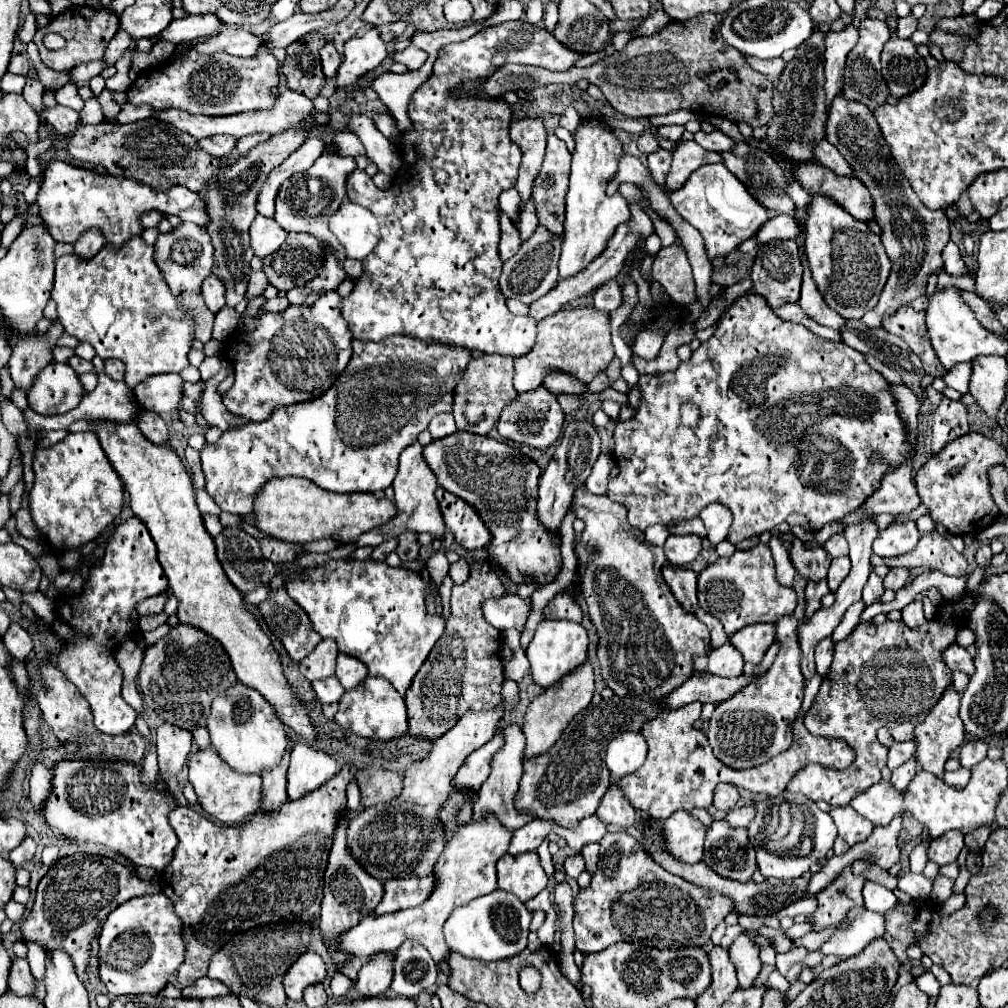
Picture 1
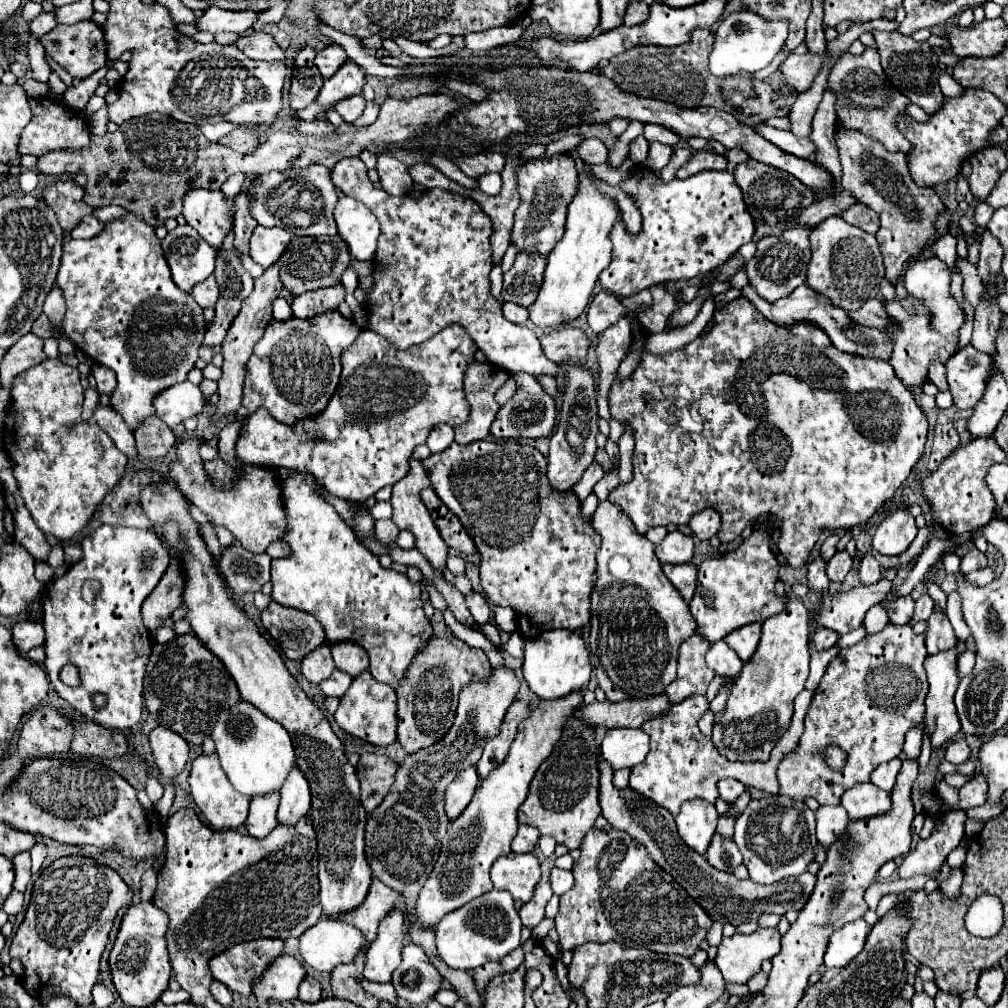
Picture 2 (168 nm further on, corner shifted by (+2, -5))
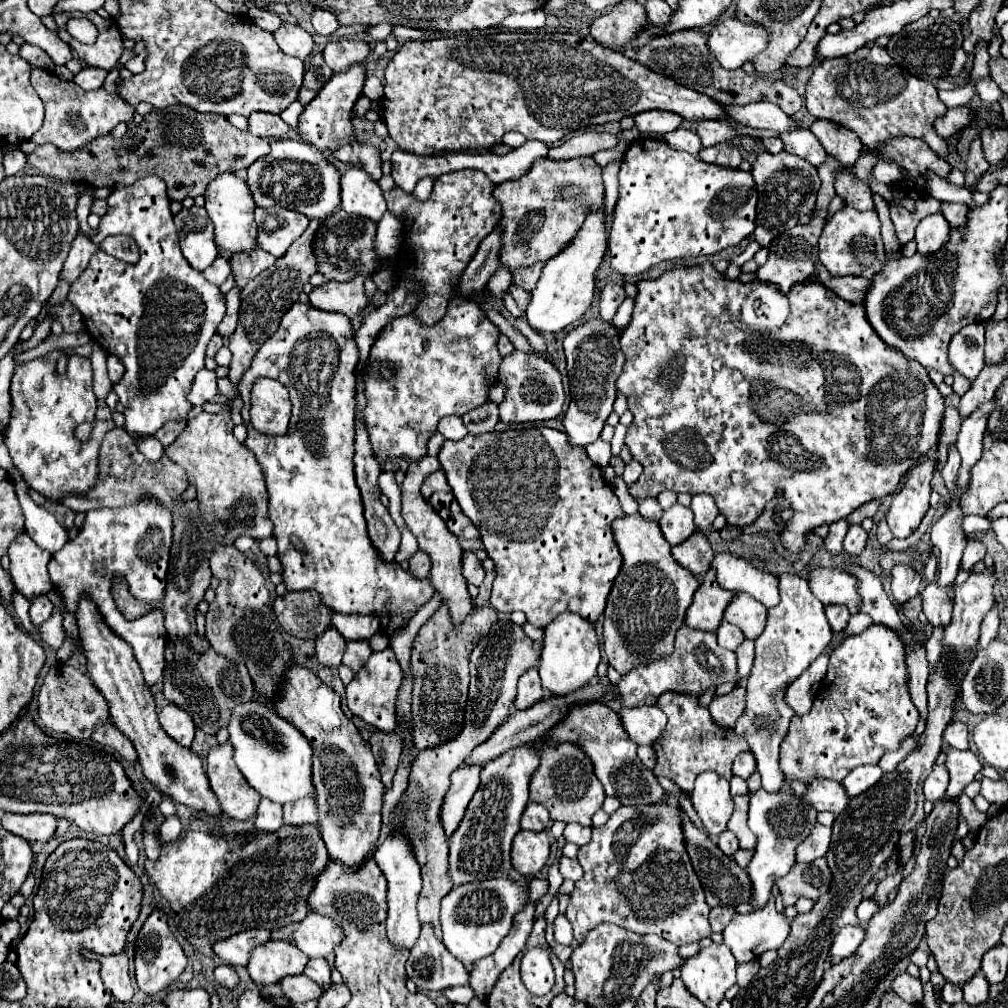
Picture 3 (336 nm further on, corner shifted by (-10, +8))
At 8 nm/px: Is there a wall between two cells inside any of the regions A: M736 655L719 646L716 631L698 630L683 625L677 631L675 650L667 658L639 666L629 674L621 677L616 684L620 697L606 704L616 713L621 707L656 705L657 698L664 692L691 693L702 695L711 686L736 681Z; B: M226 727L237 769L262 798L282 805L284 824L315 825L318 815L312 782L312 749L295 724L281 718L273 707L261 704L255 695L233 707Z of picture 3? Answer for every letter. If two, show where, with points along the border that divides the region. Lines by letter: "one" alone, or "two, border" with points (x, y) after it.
A: one
B: two, border (314, 796), (305, 794), (282, 805)

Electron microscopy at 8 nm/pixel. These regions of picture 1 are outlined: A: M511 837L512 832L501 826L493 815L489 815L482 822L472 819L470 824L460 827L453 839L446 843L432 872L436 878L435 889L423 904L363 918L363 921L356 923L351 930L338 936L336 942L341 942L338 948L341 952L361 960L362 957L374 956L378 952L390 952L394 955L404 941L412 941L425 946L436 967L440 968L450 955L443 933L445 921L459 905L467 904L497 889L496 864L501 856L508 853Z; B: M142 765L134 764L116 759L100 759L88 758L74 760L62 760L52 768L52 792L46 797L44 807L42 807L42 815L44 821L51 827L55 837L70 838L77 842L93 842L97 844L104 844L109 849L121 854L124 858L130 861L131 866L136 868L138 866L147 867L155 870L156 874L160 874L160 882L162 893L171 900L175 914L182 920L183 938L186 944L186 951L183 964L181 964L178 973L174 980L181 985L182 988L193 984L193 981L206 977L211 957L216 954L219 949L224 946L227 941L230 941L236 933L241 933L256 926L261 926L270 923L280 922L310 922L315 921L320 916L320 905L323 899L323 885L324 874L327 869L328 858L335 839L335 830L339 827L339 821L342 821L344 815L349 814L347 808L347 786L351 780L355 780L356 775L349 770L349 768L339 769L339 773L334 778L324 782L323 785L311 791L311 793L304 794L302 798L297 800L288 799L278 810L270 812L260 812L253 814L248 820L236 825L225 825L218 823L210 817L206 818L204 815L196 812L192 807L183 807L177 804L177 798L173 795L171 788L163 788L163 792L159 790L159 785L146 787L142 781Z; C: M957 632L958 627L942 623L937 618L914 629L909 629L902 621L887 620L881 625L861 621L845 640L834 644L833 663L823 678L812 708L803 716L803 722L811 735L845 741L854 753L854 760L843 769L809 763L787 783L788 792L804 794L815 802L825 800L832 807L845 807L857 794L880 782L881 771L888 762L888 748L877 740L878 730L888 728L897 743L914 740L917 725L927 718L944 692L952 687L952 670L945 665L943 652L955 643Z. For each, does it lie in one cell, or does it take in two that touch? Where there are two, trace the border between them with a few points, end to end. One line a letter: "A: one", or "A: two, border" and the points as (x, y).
A: one
B: two, border (179, 806), (168, 815), (168, 823), (176, 835), (177, 842), (172, 858), (161, 874)
C: one

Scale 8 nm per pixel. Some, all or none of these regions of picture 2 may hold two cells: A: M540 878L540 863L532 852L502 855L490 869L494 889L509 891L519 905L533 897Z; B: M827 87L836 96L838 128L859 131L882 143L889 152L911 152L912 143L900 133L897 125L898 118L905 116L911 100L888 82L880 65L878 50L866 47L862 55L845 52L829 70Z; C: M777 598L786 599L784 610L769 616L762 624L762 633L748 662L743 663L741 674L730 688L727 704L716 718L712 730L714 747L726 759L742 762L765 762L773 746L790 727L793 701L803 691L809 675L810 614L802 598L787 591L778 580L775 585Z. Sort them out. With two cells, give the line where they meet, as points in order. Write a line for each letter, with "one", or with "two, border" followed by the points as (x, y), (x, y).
A: one
B: one
C: one

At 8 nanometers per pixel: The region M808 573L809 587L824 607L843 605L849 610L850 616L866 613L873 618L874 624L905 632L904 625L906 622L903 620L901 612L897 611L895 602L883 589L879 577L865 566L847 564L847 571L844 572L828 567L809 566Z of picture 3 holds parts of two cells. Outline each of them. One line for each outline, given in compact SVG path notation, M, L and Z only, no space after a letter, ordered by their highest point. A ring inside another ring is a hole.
M847 564L847 571L859 580L862 598L861 613L869 614L874 624L905 632L906 622L901 612L897 611L895 602L883 589L879 577L861 565Z
M809 566L809 587L824 607L843 605L850 616L861 613L862 598L857 577L848 571Z

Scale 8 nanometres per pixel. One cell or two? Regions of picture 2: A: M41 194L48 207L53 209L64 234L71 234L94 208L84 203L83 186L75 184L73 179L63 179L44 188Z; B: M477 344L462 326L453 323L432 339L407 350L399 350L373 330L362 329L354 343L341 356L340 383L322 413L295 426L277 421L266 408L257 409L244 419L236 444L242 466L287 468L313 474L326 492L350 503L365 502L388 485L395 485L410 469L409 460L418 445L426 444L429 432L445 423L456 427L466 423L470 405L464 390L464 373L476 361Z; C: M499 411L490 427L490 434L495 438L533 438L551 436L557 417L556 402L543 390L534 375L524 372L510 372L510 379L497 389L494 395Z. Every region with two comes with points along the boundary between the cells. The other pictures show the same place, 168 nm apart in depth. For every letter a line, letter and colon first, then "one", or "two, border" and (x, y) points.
A: one
B: one
C: two, border (510, 378), (515, 381), (515, 393), (500, 406)

